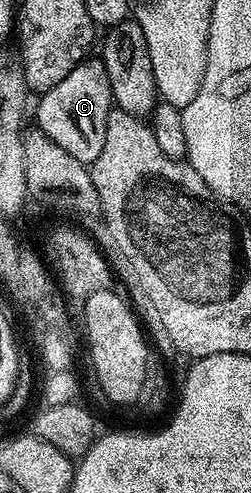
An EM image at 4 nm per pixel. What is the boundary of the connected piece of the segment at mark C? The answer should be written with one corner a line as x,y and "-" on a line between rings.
86,57
85,61
71,68
71,72
67,72
67,76
63,76
55,88
44,91
40,98
36,129
55,140
55,144
59,144
63,152
75,156
75,160
92,164
99,152
103,152
107,116
113,102
113,92
109,89
107,72
100,57

